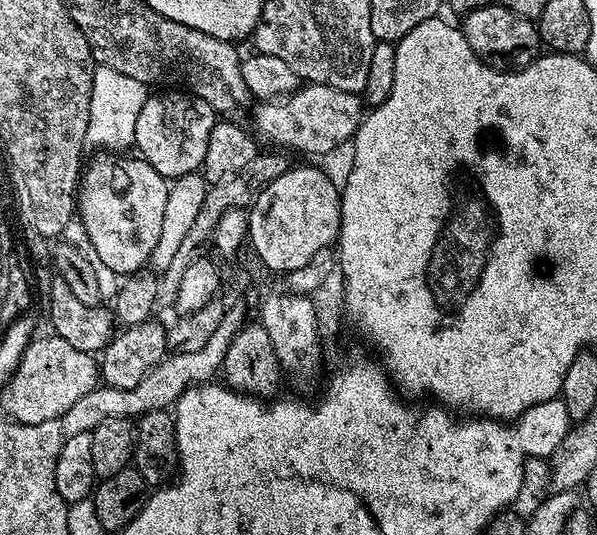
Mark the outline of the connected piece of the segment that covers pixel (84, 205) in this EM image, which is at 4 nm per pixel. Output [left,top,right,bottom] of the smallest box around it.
[78,150,169,270]

